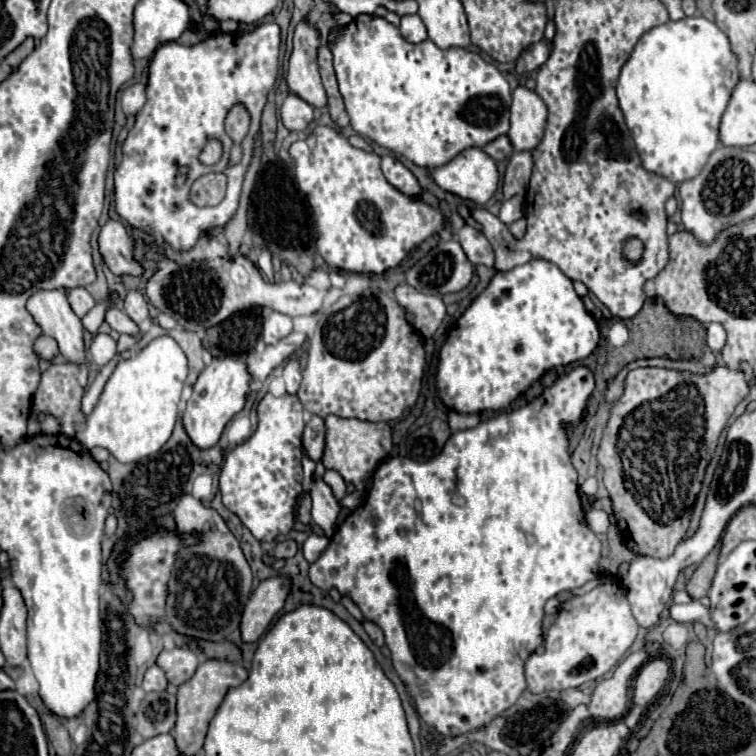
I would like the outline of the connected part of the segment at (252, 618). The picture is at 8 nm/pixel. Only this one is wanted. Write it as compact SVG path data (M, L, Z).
M269 577L257 585L241 615L241 639L245 643L255 643L265 633L267 625L283 609L289 589L291 581L287 577Z

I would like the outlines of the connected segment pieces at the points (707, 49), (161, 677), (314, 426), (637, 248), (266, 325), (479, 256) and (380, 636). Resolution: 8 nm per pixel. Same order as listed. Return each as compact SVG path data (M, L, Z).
M685 17L647 31L621 67L617 83L619 105L641 155L643 167L667 177L673 183L681 183L697 175L719 145L719 121L737 83L737 57L729 47L729 37L713 21L705 17Z
M153 665L145 671L145 679L143 679L143 689L149 693L149 691L165 691L167 687L167 677L165 673L161 671L159 665Z
M313 415L311 421L305 425L303 433L303 445L313 461L319 461L323 457L323 447L325 447L325 423L321 417Z
M631 239L625 243L625 257L627 259L637 261L641 257L641 251L643 251L643 243L639 239Z
M271 311L263 321L263 341L267 345L275 345L279 339L287 337L291 331L293 331L291 317L279 311Z
M463 225L459 229L459 233L457 233L457 239L459 239L465 255L469 257L469 261L473 265L493 267L493 259L495 259L493 249L491 249L487 237L481 231L477 231L477 229L469 227L469 225Z
M365 620L363 627L376 646L382 647L384 645L384 634L377 625L371 621Z

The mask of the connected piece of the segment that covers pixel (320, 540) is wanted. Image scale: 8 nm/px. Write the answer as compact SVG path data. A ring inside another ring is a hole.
M309 535L307 541L303 543L303 555L305 555L305 559L307 559L309 563L315 563L317 557L325 551L327 543L329 543L329 539L323 537L323 535L321 535L321 537L319 537L319 535Z

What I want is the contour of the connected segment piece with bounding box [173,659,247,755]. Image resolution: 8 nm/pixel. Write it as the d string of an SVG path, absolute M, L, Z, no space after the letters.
M207 659L197 667L197 671L191 679L187 679L183 685L179 685L179 689L177 689L177 723L173 729L173 737L175 737L177 749L181 755L199 755L203 751L203 739L207 733L207 725L213 719L217 707L221 705L227 691L233 687L239 687L245 679L247 679L247 671L241 665L229 663L229 661Z

